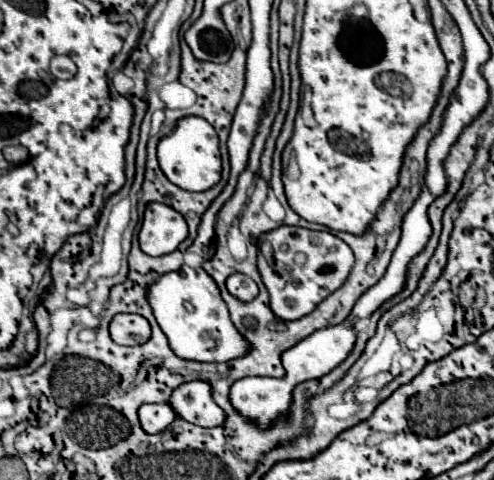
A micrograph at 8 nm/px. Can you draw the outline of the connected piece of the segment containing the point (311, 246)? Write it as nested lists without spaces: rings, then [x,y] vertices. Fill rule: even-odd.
[[[282,225],[260,239],[258,271],[262,283],[270,295],[270,309],[280,321],[296,321],[312,313],[330,293],[334,293],[348,277],[352,269],[352,249],[328,231],[310,231],[302,227]],[[262,245],[272,247],[270,259],[262,253]],[[302,253],[304,263],[296,263],[296,255]]]

